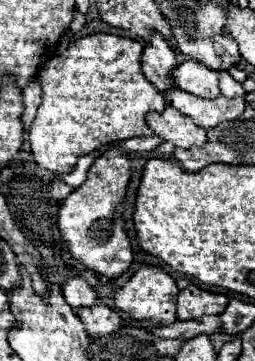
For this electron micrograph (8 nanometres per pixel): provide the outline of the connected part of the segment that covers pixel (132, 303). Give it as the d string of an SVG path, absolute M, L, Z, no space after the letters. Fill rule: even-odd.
M141 266L131 276L131 280L115 292L115 306L135 320L151 320L155 324L173 324L177 320L177 314L175 314L177 294L179 294L179 288L175 280L163 268Z

